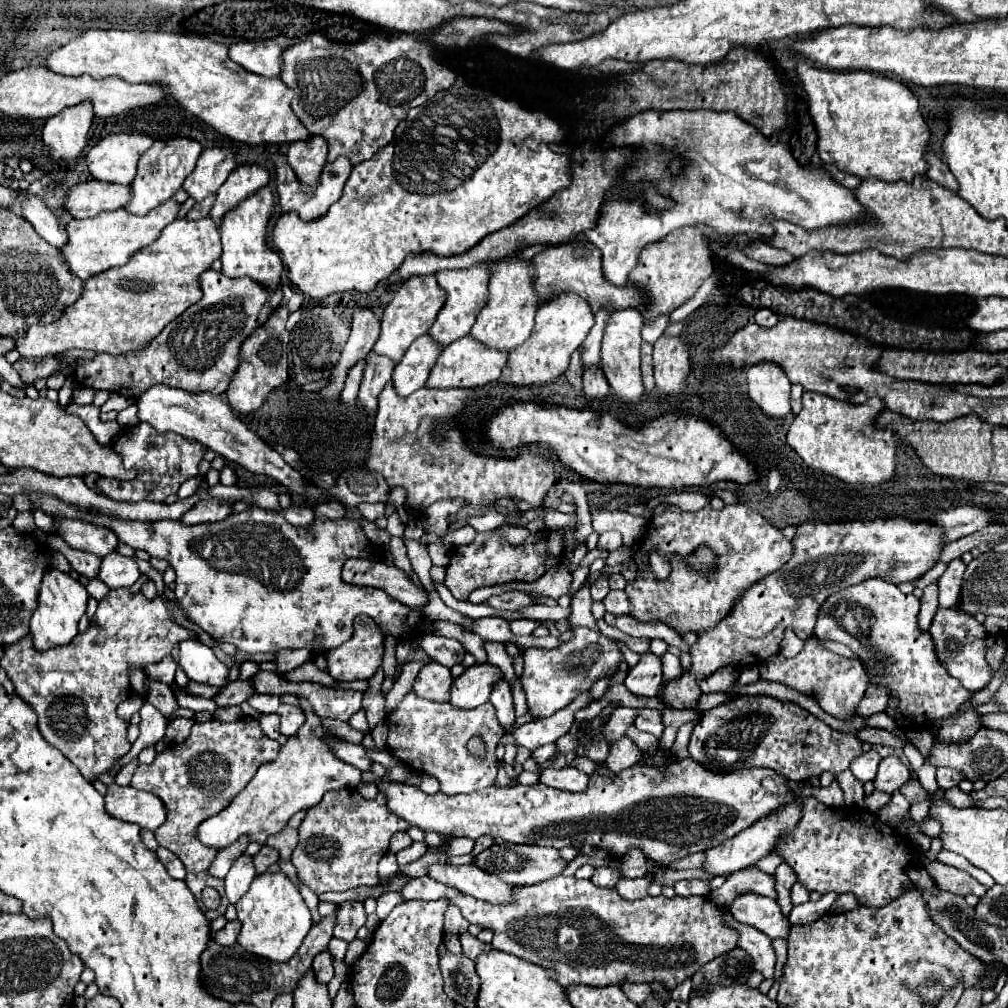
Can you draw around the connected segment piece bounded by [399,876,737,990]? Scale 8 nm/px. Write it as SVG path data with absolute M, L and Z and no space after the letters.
M429 876L409 880L399 894L403 900L449 898L471 924L495 932L495 950L555 970L555 980L561 986L621 986L625 980L647 984L657 980L667 990L673 990L685 978L693 976L701 964L737 946L737 932L723 924L721 910L707 896L647 896L629 902L615 888L597 888L591 880L565 876L535 886L513 888L515 900L507 906L491 906L489 902L475 900Z

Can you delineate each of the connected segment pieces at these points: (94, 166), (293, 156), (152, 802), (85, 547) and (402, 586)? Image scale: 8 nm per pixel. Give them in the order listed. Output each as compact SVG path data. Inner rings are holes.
M109 134L87 154L91 176L103 182L131 184L141 154L153 142L155 140L151 136L143 134Z
M313 136L305 142L293 142L287 148L287 162L297 174L299 182L315 186L319 182L321 170L327 162L327 146L321 136Z
M101 774L99 778L107 786L105 808L113 818L139 824L147 830L157 830L165 822L163 802L153 794L133 790L131 786L117 786L109 774Z
M55 518L55 522L57 522L59 534L75 550L91 552L91 554L97 554L99 558L105 558L105 554L117 552L119 540L107 528L101 528L83 520L75 520L75 518Z
M351 558L343 566L343 580L355 586L373 586L385 590L391 598L401 600L411 608L425 608L429 594L413 584L405 572L385 562L373 562L367 558Z

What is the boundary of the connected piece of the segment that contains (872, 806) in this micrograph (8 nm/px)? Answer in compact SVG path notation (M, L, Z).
M878 790L865 798L864 809L871 813L876 813L881 807L885 806L890 800L890 795Z

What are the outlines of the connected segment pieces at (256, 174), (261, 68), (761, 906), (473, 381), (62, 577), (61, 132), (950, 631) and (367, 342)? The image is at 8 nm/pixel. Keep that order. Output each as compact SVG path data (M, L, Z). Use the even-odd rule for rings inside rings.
M257 164L235 168L217 192L217 202L211 210L211 218L217 224L221 224L221 218L227 210L235 208L249 194L255 194L261 186L267 186L267 182L269 182L269 170Z
M275 40L239 41L229 48L229 58L253 74L279 78L283 48Z
M743 892L733 900L729 910L739 922L745 922L745 924L765 932L771 940L785 938L789 934L791 924L781 914L779 904L771 898L765 898L765 896L753 894L753 892Z
M473 336L459 338L457 342L445 346L431 376L427 380L429 388L477 388L499 380L503 366L507 364L507 354L501 350L489 350L485 344L473 340Z
M51 570L45 574L43 584L41 584L41 594L39 594L39 606L33 612L31 618L31 638L33 638L33 648L37 652L55 648L55 646L65 646L73 640L77 634L77 622L85 614L87 608L87 590L83 584L73 580L69 574L63 574L59 570Z
M91 102L71 106L51 116L43 128L43 142L49 146L51 156L61 162L75 160L85 146L91 122L93 122Z
M937 608L929 634L935 640L935 650L947 672L955 678L961 678L961 684L969 692L977 692L985 688L991 680L991 668L985 660L985 628L973 616L957 610L957 608Z
M361 308L353 314L353 322L351 322L351 336L341 352L341 360L335 366L333 374L331 374L331 384L327 388L321 390L321 396L329 396L329 398L337 398L343 390L343 382L347 376L347 370L357 362L363 360L373 344L379 338L379 318L369 310L369 308Z

